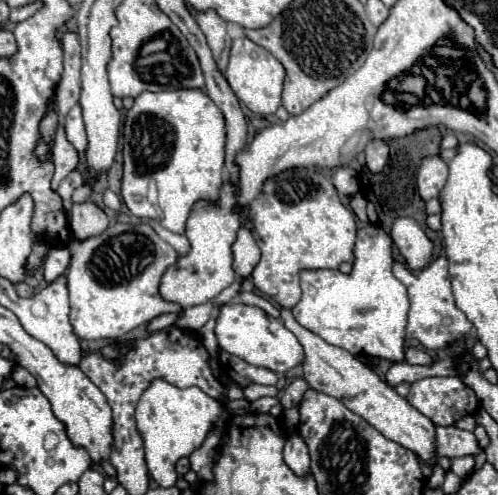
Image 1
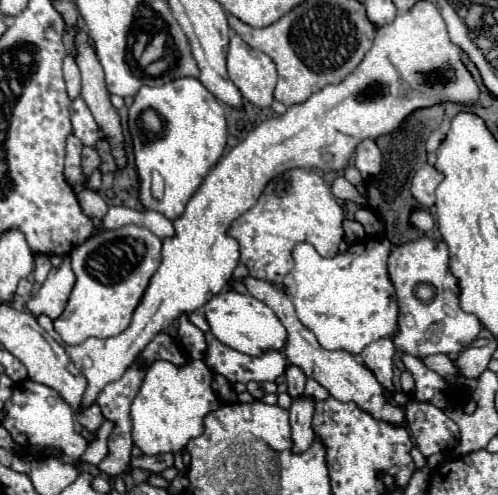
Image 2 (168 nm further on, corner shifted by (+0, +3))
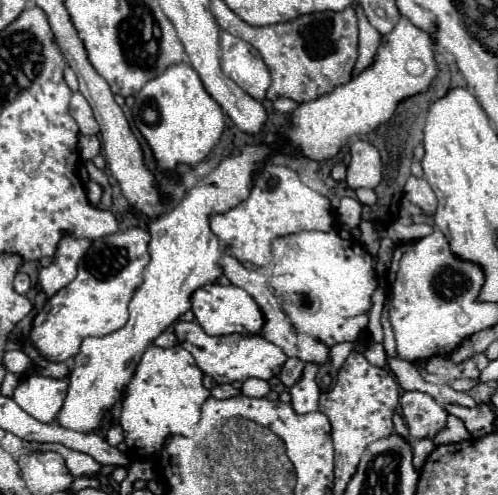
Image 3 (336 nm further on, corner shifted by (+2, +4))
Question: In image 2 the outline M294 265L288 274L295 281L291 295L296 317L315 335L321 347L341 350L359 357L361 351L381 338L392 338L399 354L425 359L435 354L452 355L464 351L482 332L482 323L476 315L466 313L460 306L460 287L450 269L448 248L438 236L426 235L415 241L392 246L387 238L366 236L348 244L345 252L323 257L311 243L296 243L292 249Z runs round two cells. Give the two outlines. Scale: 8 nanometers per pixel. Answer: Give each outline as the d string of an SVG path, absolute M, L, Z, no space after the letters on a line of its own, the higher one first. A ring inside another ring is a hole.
M426 235L394 246L388 258L388 275L395 286L399 307L392 338L399 354L414 355L422 360L435 354L455 357L480 337L481 321L461 309L459 283L450 269L447 244L440 237Z
M366 236L348 244L345 252L323 257L311 243L296 243L294 265L288 274L295 281L291 295L296 317L315 335L321 347L341 350L359 357L361 351L381 338L393 338L399 317L398 301L388 275L392 243L387 238Z

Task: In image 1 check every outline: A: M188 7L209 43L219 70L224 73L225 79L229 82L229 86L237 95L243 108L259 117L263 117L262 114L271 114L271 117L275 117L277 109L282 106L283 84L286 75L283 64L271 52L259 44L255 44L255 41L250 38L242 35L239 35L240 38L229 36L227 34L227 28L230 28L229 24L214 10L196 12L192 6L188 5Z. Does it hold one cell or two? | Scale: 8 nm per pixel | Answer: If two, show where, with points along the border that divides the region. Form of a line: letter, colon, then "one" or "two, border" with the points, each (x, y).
A: two, border (233, 37), (229, 55), (224, 73)

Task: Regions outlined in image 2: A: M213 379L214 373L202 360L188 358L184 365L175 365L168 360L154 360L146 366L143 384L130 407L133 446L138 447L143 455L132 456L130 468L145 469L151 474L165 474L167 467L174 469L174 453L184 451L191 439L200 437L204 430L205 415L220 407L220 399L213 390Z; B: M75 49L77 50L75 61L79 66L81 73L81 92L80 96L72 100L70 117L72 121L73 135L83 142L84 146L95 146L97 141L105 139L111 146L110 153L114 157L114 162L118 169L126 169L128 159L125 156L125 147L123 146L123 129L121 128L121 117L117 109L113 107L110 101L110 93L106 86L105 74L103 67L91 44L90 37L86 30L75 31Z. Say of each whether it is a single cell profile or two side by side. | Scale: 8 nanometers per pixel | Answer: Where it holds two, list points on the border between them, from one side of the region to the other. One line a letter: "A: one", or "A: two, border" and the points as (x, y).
A: two, border (173, 454), (161, 452), (143, 455)
B: two, border (80, 95), (98, 125), (102, 137)

